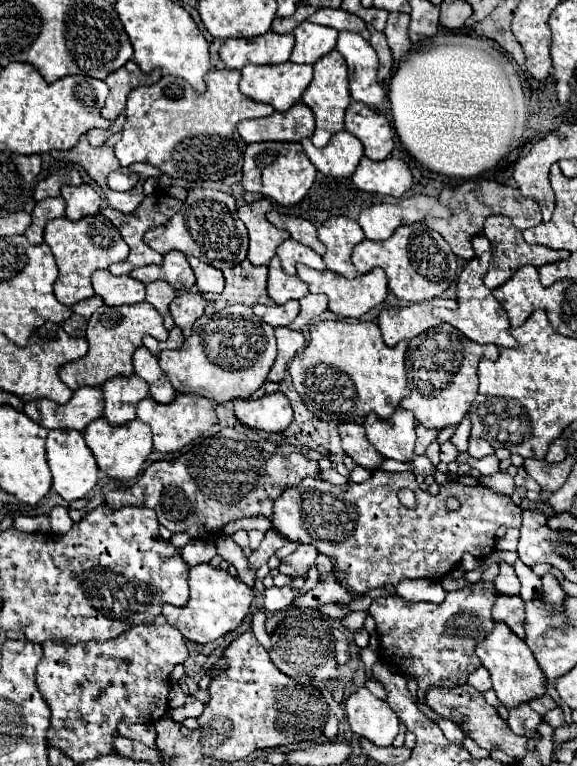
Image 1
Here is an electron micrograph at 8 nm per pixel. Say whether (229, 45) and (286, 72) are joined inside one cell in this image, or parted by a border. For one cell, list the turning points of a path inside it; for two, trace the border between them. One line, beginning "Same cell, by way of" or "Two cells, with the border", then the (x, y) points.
Two cells, with the border (240, 70), (242, 70), (242, 67), (245, 67), (249, 64), (257, 66), (277, 65), (280, 63), (285, 63), (286, 61), (290, 60)

